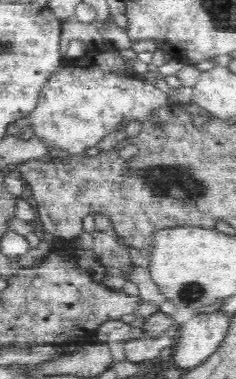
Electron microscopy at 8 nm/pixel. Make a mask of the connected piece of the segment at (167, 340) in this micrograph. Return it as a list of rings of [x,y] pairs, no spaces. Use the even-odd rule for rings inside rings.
[[[165,333],[159,337],[146,336],[141,339],[126,341],[122,345],[126,361],[131,361],[132,363],[149,363],[157,360],[159,353],[163,349],[167,349],[167,347],[173,345],[175,336],[175,333]]]

